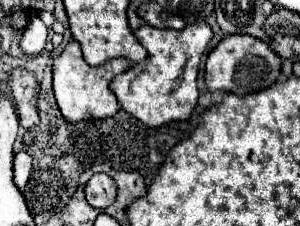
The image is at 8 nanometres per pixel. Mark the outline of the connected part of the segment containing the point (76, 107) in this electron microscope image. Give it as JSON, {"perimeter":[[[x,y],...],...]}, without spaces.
{"perimeter":[[[69,40],[65,50],[53,62],[53,94],[55,94],[55,100],[59,104],[63,118],[67,122],[79,122],[79,120],[115,116],[119,110],[119,102],[117,102],[115,94],[111,92],[109,84],[117,74],[121,74],[125,70],[129,70],[129,62],[123,58],[109,60],[101,66],[89,66],[83,60],[79,42]]]}

